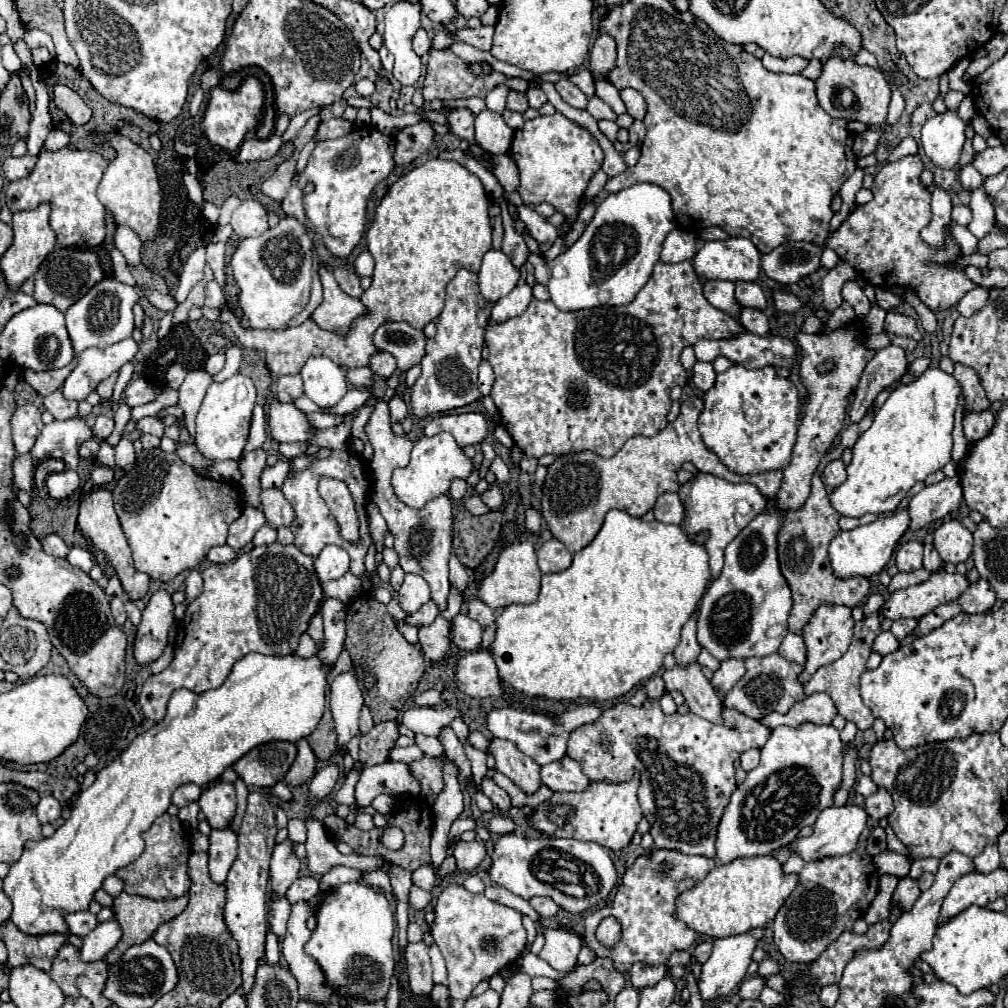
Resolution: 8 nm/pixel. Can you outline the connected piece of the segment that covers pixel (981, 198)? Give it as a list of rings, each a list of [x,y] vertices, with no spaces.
[[[979,186],[977,190],[971,192],[971,204],[969,204],[971,212],[973,212],[973,222],[967,226],[977,238],[983,238],[991,232],[991,228],[995,228],[995,210],[993,204],[985,192],[983,186]]]

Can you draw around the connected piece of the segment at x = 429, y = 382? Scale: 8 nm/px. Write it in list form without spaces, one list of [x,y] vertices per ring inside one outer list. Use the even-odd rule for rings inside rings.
[[[461,268],[447,284],[445,308],[437,320],[437,334],[427,340],[427,354],[421,362],[421,376],[411,388],[411,408],[417,418],[431,414],[443,414],[467,404],[479,401],[495,426],[499,426],[499,412],[490,396],[482,396],[477,390],[477,366],[483,350],[483,328],[491,316],[495,302],[481,296],[477,286],[477,274]]]

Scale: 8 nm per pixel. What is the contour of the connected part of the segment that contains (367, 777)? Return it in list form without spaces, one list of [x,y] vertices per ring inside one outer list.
[[[383,762],[377,766],[363,768],[361,778],[355,786],[355,804],[351,806],[351,814],[345,818],[347,824],[355,824],[357,810],[371,806],[373,798],[379,794],[389,794],[395,798],[417,796],[419,782],[409,774],[407,764],[403,762]]]

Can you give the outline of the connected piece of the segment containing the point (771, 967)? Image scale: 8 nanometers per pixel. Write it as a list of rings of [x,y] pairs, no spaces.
[[[765,958],[763,962],[759,962],[759,970],[757,970],[757,974],[759,974],[759,976],[767,978],[767,976],[773,976],[773,974],[777,974],[777,972],[779,972],[779,966],[777,966],[777,962],[775,962],[775,960]]]

